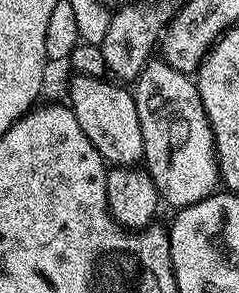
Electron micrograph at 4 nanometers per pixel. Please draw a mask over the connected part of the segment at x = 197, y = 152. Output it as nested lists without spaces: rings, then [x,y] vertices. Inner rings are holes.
[[[152,58],[134,81],[133,95],[137,102],[137,118],[141,118],[141,138],[143,139],[142,163],[159,188],[159,195],[172,204],[172,209],[188,208],[205,197],[212,195],[220,187],[219,160],[215,156],[215,139],[211,133],[211,123],[207,121],[205,106],[199,97],[199,85],[188,73],[178,72],[162,58]]]

